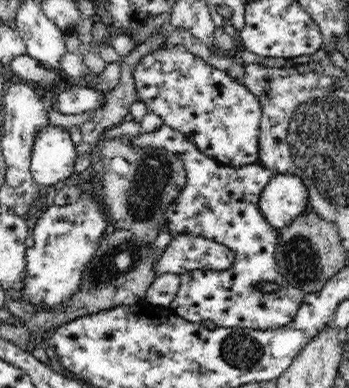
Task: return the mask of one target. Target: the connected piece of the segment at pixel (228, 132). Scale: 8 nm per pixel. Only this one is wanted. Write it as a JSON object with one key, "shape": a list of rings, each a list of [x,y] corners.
{"shape":[[[165,47],[145,55],[133,70],[133,79],[139,102],[145,103],[150,112],[159,115],[167,127],[185,135],[200,152],[227,167],[239,168],[259,164],[261,104],[255,94],[247,89],[247,85],[243,85],[242,79],[231,78],[231,72],[228,72],[227,68],[215,68],[211,59],[203,60],[195,56],[195,52],[188,52],[187,48]]]}

